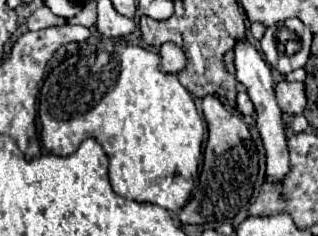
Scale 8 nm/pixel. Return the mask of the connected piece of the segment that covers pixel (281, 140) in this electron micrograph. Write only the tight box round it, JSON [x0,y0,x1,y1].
[233,39,289,181]

